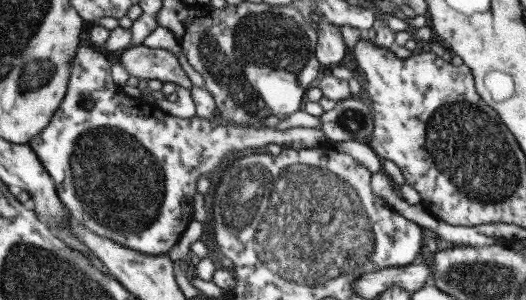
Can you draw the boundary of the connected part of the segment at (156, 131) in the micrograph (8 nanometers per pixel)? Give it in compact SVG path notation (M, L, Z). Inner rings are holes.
M80 40L74 61L71 64L68 89L63 97L62 103L50 118L50 123L45 129L42 129L42 132L38 133L38 135L27 144L35 151L38 159L40 159L46 171L54 180L57 197L61 199L61 203L69 215L76 221L80 221L81 224L90 229L92 233L97 233L100 237L108 237L112 241L117 241L120 245L124 245L128 249L133 249L134 251L147 253L151 256L158 256L167 253L169 249L172 249L172 247L179 242L186 226L193 219L193 201L194 194L197 191L196 182L198 181L198 177L200 177L200 175L205 175L210 179L210 175L212 175L214 171L218 171L218 169L224 165L224 161L228 159L230 151L233 150L234 155L236 155L236 153L255 152L259 148L266 147L270 144L280 145L282 148L293 147L294 149L314 149L320 147L322 144L328 144L326 135L324 135L320 129L314 127L293 127L286 129L286 131L277 131L263 124L259 126L238 126L227 122L224 122L224 124L217 124L213 121L199 118L198 116L190 118L171 116L158 108L158 105L154 103L148 104L144 99L138 99L123 92L123 88L115 84L112 80L112 75L110 74L110 67L112 67L112 64L110 64L110 61L102 54L102 51L98 48L98 44L94 44L92 41ZM86 101L92 103L90 109L80 107L84 105Z

